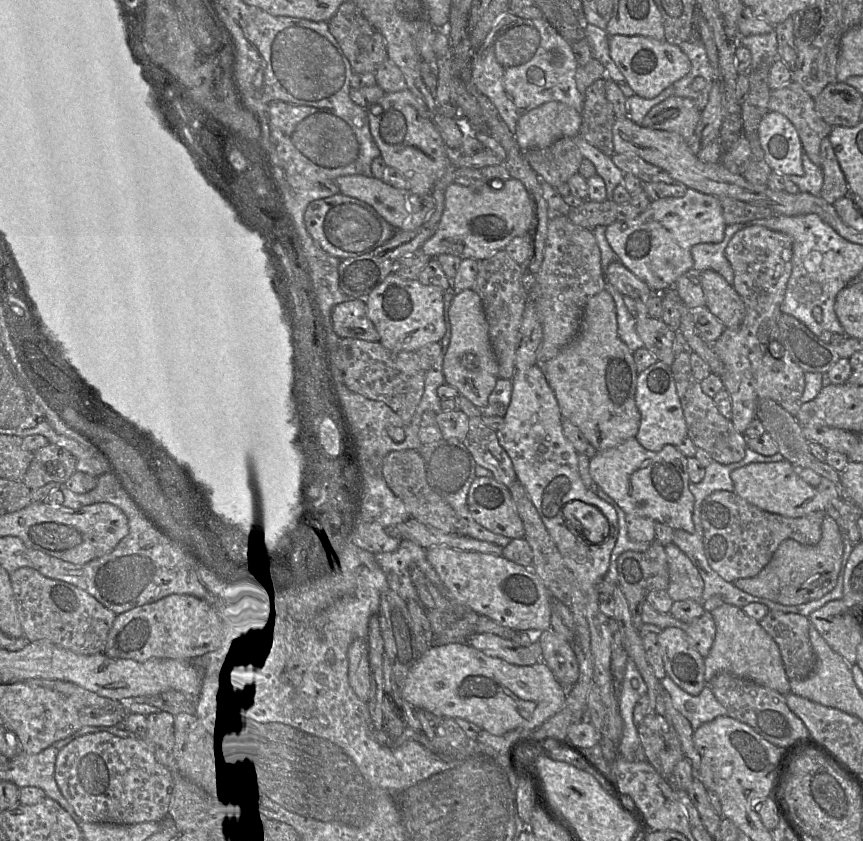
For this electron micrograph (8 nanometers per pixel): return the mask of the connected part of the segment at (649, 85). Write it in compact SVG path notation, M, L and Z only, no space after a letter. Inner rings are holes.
M612 35L610 57L637 96L652 99L683 78L691 70L691 62L680 46L644 36Z

